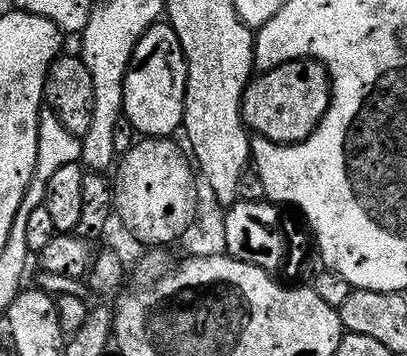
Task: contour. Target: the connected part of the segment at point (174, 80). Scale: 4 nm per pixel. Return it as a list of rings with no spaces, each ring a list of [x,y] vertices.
[[[169,41],[169,43],[160,43],[152,51],[152,56],[141,65],[140,68],[137,66],[135,69],[129,70],[128,79],[124,83],[124,115],[132,122],[132,127],[136,131],[141,131],[139,134],[144,137],[151,137],[153,139],[163,139],[165,137],[175,136],[175,131],[179,132],[184,126],[184,110],[186,109],[187,103],[187,87],[188,87],[188,63],[186,57],[183,55],[183,51],[179,44],[175,41]]]

